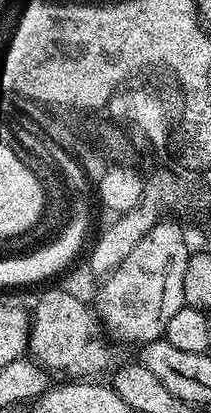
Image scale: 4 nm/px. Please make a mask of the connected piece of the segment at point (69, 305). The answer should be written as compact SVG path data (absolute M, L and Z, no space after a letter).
M48 289L36 301L36 310L30 313L27 352L31 360L49 374L65 373L68 379L92 379L108 365L112 353L100 338L102 322L93 306L64 289Z

